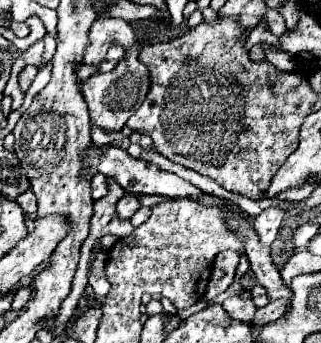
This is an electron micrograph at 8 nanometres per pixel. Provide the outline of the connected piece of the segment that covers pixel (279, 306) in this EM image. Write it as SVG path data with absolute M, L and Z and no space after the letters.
M272 301L272 303L268 303L266 307L258 309L254 323L260 325L260 327L264 327L264 325L268 325L270 321L276 321L276 319L284 317L284 313L290 311L288 303L290 303L290 301Z

